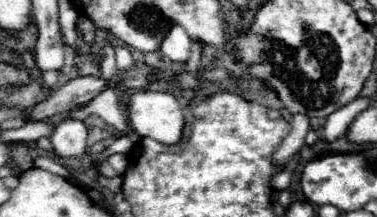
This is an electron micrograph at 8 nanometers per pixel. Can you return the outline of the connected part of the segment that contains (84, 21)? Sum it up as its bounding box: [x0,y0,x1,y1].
[77,16,95,42]

